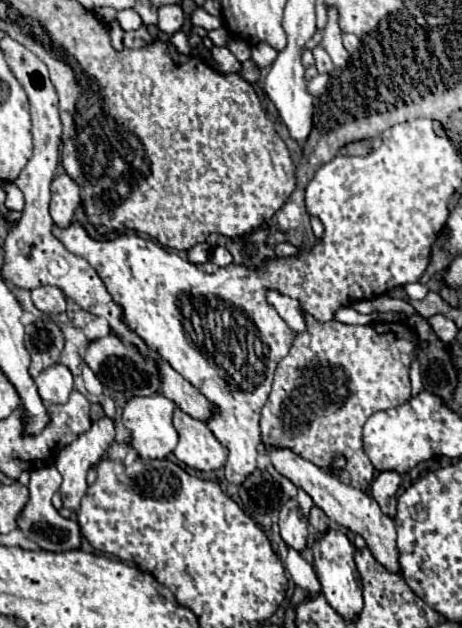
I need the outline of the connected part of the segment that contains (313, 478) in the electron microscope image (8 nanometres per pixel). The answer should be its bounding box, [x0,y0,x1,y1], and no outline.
[266,449,400,573]

